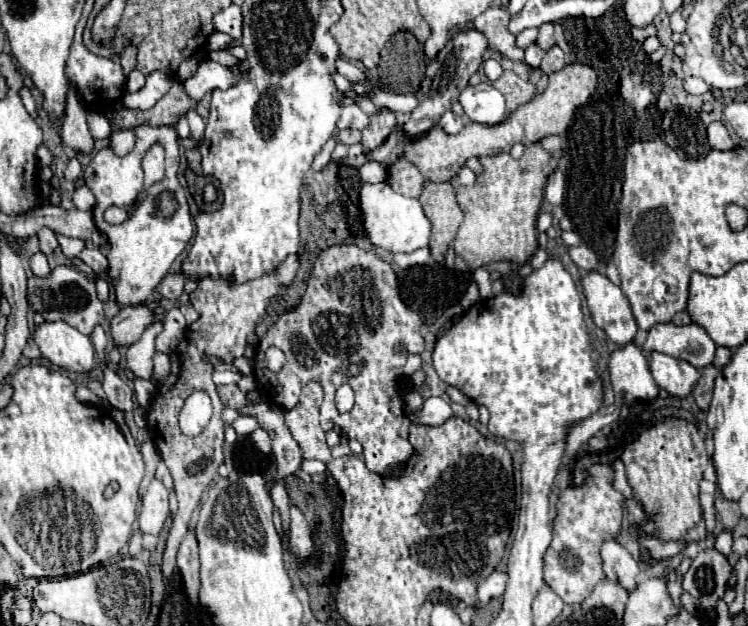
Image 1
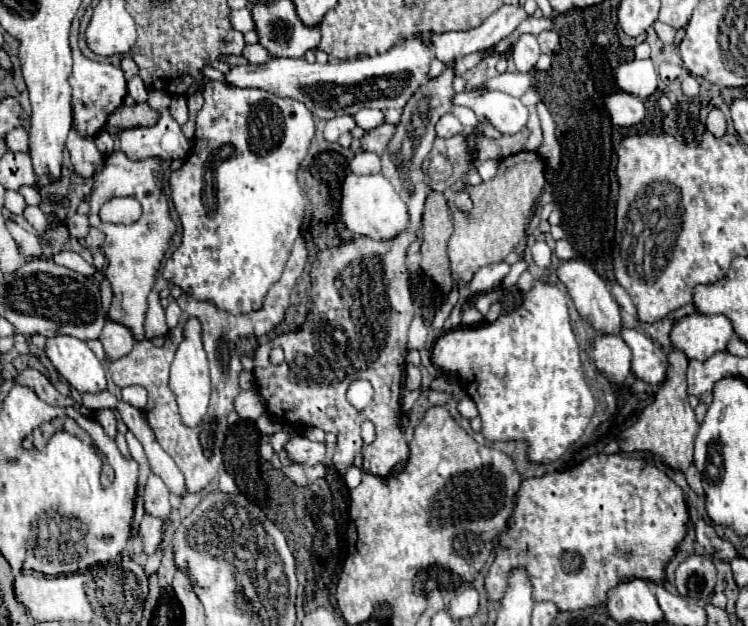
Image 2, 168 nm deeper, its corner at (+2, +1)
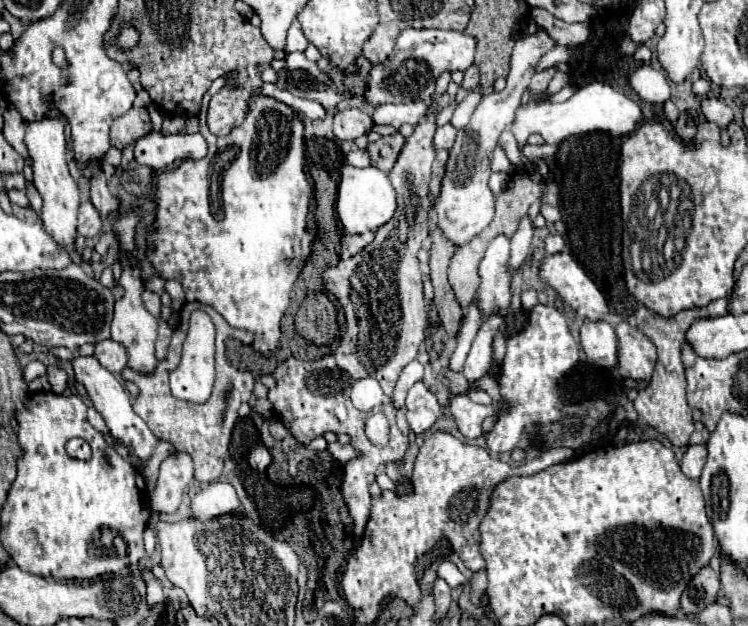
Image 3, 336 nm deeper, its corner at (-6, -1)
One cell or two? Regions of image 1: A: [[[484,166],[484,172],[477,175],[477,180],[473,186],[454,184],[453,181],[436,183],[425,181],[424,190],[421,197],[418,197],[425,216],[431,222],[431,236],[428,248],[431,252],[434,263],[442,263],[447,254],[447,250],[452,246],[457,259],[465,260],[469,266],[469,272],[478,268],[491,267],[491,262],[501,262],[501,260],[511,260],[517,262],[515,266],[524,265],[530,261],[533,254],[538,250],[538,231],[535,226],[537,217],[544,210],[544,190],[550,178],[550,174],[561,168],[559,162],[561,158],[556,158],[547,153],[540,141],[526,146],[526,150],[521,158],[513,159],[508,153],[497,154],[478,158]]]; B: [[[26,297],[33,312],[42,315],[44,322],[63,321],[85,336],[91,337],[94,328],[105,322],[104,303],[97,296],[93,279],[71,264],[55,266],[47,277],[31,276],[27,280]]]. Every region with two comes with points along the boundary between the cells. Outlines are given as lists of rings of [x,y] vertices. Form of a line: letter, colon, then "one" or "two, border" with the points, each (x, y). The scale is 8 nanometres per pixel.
A: two, border (454, 184), (454, 196), (463, 217), (458, 225), (451, 243), (452, 245)
B: one

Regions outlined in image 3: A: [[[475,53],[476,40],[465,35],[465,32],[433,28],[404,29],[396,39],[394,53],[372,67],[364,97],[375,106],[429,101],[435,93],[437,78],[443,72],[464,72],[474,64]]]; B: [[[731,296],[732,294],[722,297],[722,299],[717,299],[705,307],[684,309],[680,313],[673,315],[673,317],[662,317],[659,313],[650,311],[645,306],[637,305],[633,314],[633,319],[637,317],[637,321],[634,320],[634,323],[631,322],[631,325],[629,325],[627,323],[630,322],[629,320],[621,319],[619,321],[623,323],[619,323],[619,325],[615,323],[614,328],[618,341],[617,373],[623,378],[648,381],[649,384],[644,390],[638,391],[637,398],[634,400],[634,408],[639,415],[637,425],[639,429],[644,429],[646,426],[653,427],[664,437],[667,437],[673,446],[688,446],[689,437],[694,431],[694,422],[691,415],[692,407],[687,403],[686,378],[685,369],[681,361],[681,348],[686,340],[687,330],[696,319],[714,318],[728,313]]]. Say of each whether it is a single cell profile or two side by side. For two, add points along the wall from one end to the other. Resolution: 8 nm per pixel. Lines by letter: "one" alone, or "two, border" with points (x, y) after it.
A: one
B: two, border (634, 322), (655, 348), (656, 361), (648, 382)

